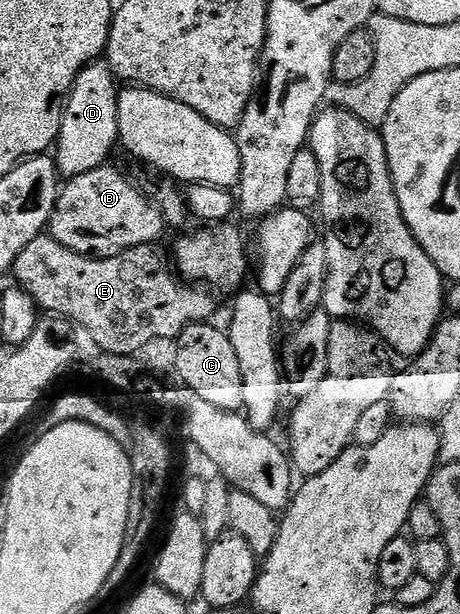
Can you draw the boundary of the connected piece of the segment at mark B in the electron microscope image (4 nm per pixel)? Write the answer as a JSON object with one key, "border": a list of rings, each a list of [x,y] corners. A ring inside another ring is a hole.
{"border":[[[113,165],[90,169],[82,177],[67,180],[60,188],[52,211],[50,234],[74,253],[98,259],[114,257],[138,245],[160,243],[166,224],[164,214]]]}

